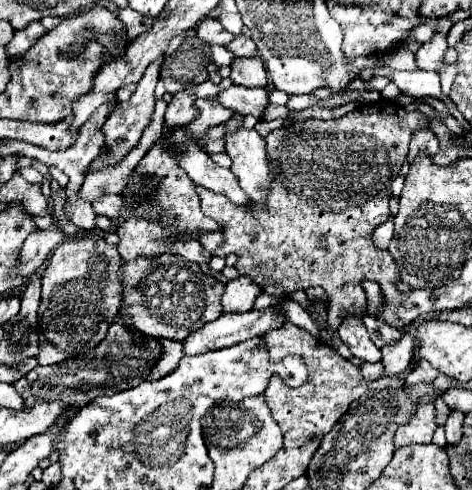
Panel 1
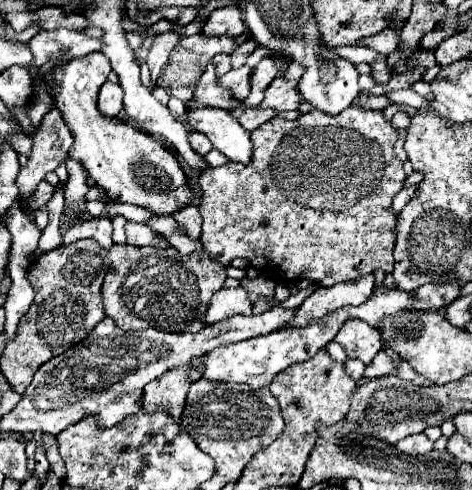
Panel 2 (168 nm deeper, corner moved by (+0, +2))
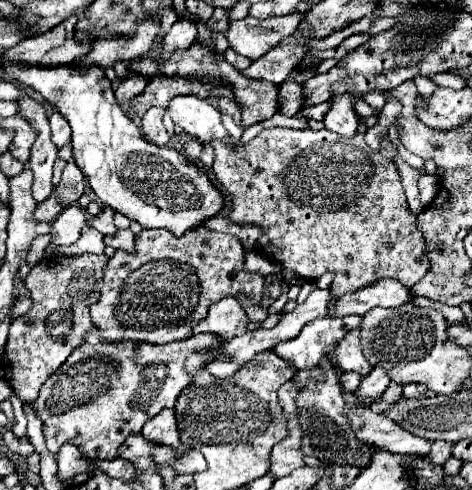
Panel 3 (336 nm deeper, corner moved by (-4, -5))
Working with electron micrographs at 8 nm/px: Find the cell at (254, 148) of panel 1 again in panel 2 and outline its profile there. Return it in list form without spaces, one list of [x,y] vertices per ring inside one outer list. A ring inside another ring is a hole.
[[[193,101],[187,103],[187,123],[209,137],[215,149],[227,155],[233,163],[249,165],[253,157],[253,143],[251,133],[241,127],[241,123],[227,111],[215,109],[205,105],[195,105]]]

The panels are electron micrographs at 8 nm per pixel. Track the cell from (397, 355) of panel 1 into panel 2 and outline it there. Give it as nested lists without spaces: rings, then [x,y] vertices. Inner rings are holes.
[[[381,349],[379,355],[375,355],[375,359],[371,361],[371,365],[365,369],[365,377],[367,379],[377,379],[377,377],[385,377],[395,369],[395,361]]]

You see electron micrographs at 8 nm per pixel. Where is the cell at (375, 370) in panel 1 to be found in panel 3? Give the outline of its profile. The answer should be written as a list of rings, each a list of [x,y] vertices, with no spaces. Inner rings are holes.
[[[343,372],[341,378],[339,378],[339,382],[341,382],[341,388],[345,392],[355,392],[357,386],[359,386],[359,382],[361,382],[361,376],[355,374],[355,372]]]

